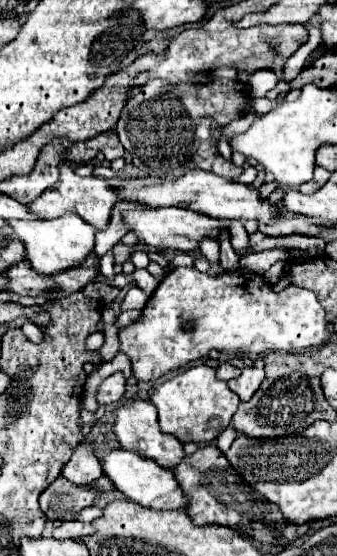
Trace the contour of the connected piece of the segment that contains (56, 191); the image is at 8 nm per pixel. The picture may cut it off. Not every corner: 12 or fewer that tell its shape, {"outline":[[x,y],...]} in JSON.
{"outline":[[60,164],[56,188],[28,210],[38,218],[78,214],[102,230],[118,196],[106,180]]}

